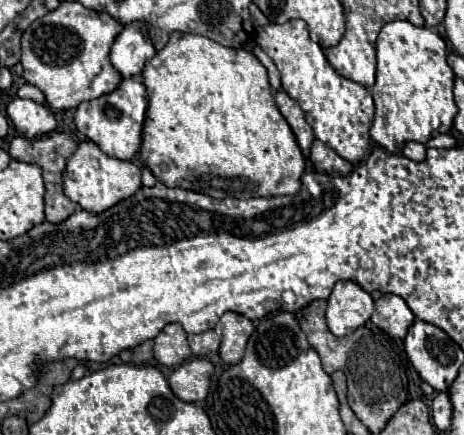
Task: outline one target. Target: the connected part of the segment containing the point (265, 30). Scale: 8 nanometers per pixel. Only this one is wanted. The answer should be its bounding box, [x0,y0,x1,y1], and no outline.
[256,20,374,164]

